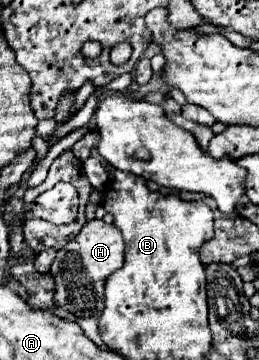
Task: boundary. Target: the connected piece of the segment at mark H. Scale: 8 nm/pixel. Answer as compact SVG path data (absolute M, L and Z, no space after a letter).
M88 220L82 230L70 240L62 250L58 250L52 262L52 274L56 280L56 304L76 316L94 316L98 318L104 310L104 280L124 264L124 238L122 232L114 224L106 224L104 220Z

